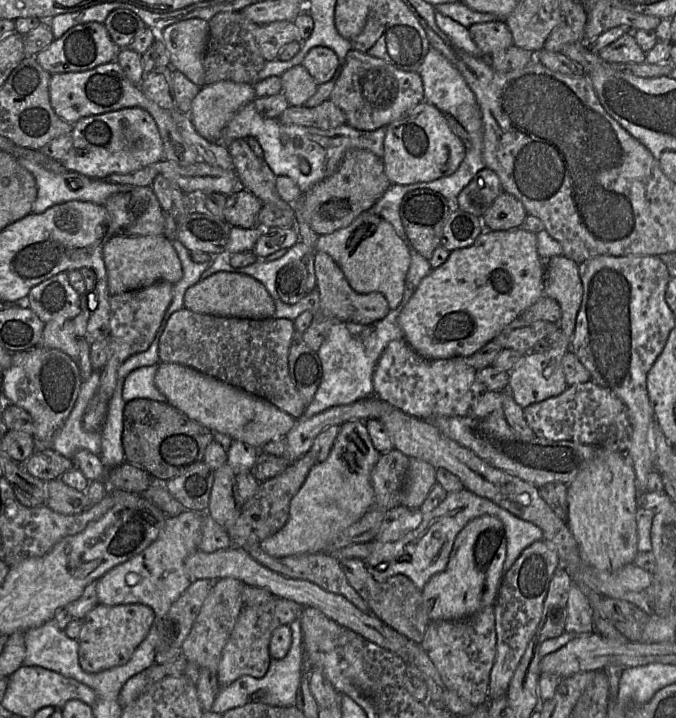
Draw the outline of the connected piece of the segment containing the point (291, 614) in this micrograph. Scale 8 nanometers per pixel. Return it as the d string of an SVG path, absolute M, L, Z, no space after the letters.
M276 596L259 606L243 606L222 651L217 672L220 689L229 686L243 675L263 677L272 659L269 644L273 631L281 625L299 621L303 609L304 606L297 602Z

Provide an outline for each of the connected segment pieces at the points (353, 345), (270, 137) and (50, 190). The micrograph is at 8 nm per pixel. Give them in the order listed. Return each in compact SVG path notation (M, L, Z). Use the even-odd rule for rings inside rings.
M412 247L410 257L411 263L406 274L402 300L396 308L390 309L384 318L370 324L339 322L330 328L317 351L322 365L321 383L313 400L306 406L303 418L310 418L331 407L347 405L374 395L372 374L382 352L389 342L403 338L398 316L421 280L432 270L429 260L422 257Z
M249 103L242 107L225 126L220 143L228 148L236 139L256 138L263 150L264 160L274 174L290 177L305 194L314 185L333 175L350 150L365 149L382 159L386 130L386 127L381 127L374 131L361 131L347 124L328 130L308 126L285 125L278 118L267 118L260 115L254 104ZM282 134L288 136L288 141L285 144L282 144L280 139ZM301 159L307 160L310 164L310 172L305 174L307 176L303 175L300 169Z
M18 160L20 164L31 172L37 183L37 198L32 206L33 214L41 214L48 208L72 200L91 202L103 205L105 201L115 193L129 190L133 185L118 185L107 181L90 178L78 172L52 172L31 160Z

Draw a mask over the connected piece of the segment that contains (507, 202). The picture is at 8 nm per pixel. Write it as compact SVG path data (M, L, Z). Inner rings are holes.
M503 191L484 213L482 223L485 230L510 230L521 227L526 216L522 202Z

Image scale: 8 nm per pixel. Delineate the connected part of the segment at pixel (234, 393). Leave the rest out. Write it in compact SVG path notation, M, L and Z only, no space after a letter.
M158 363L155 375L157 389L190 419L260 449L267 442L284 437L294 427L296 419L268 400L227 384L217 378L177 363Z

